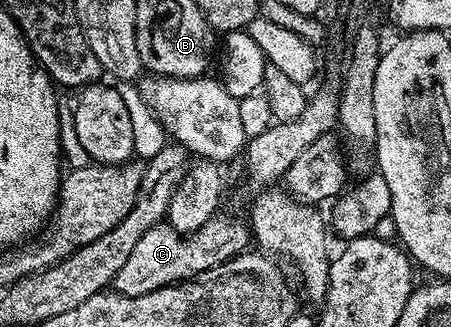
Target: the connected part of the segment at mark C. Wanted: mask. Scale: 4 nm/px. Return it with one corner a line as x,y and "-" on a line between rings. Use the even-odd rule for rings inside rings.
216,214
211,220
204,222
200,230
189,234
176,231
169,222
152,226
152,230
148,230
148,234
144,234
144,238
136,242
136,247
132,249
132,254
128,254
124,266
120,266
112,285
113,291
125,296
152,294
170,284
189,280
200,272
220,266
233,256
241,256
252,244
252,233
247,221
222,215

